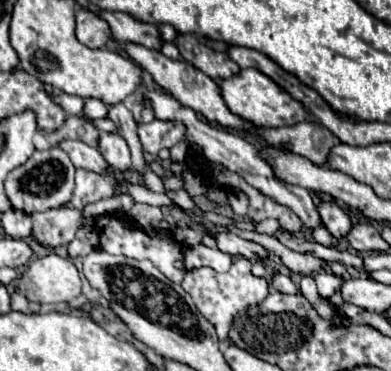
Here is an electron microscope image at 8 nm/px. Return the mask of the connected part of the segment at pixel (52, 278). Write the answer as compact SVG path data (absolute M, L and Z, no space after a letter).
M56 253L34 259L20 277L20 291L36 303L70 303L80 297L80 275L74 263Z

